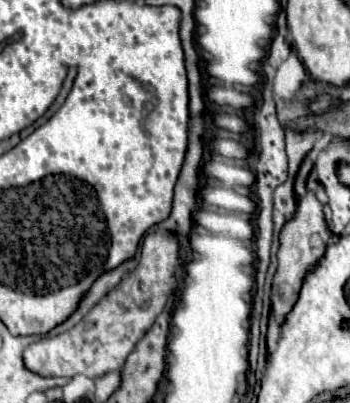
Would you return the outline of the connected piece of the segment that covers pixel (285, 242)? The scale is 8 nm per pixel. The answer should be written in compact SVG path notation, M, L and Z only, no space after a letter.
M307 193L299 207L297 207L297 215L293 221L289 221L283 231L281 231L281 247L279 247L279 253L277 253L277 259L279 259L279 267L277 267L277 273L273 277L273 289L271 289L271 309L273 309L273 315L275 315L275 321L279 325L283 325L285 317L289 315L289 311L295 307L297 299L299 299L299 291L301 291L301 285L307 277L309 271L313 271L319 261L323 259L325 255L325 249L327 249L327 241L331 237L331 231L325 223L325 215L323 215L323 207L321 203L315 199L313 193Z

